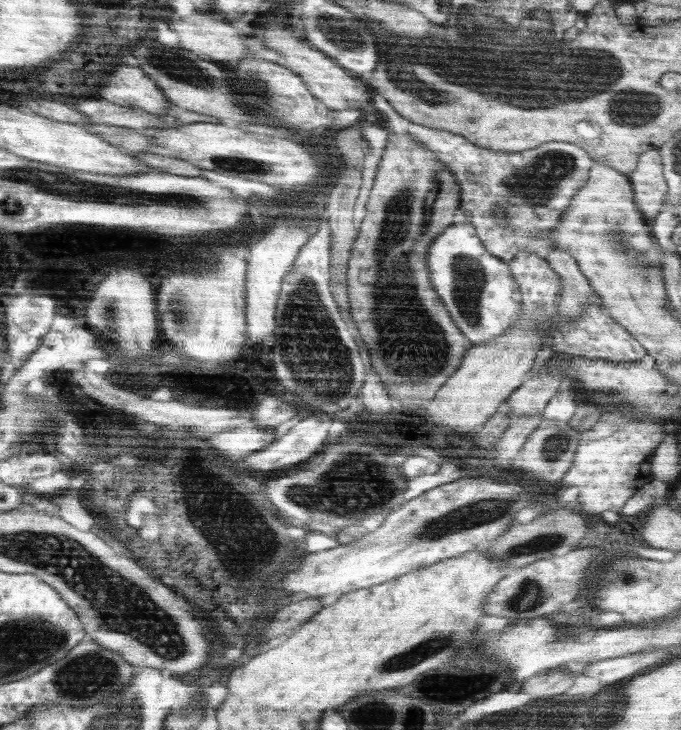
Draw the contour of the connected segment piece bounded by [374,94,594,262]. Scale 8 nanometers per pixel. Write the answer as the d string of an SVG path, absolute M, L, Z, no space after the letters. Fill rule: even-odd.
M380 94L374 96L374 104L386 116L388 130L426 146L454 176L460 192L460 208L466 212L466 219L474 226L489 254L510 262L518 252L546 254L554 246L546 234L558 226L562 214L570 208L572 196L586 184L593 167L594 161L585 150L560 141L545 142L534 150L520 152L488 150L472 144L462 135L402 120ZM496 208L504 208L508 223L498 223L492 214Z

